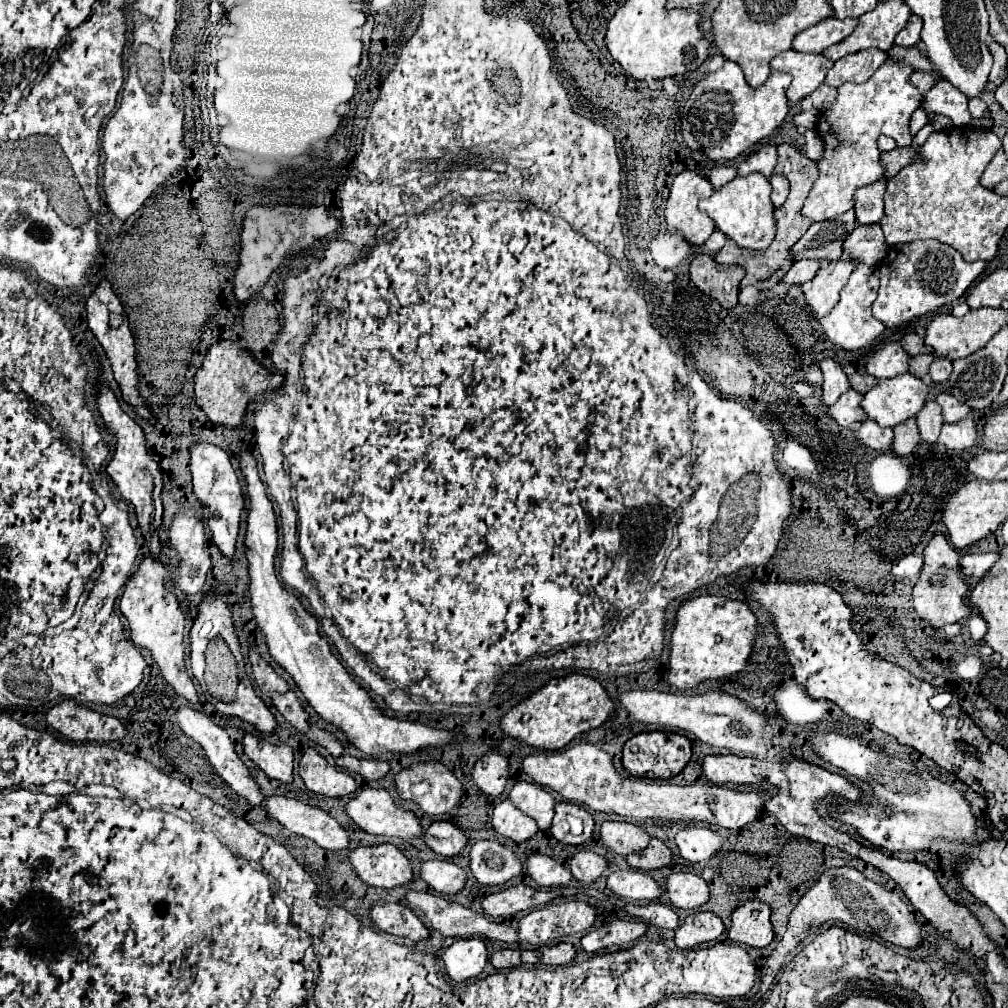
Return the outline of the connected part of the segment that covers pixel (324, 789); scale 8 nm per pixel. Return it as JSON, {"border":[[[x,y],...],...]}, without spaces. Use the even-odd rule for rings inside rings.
{"border":[[[306,748],[300,758],[300,776],[306,788],[328,798],[342,798],[356,792],[356,782],[350,774],[340,772],[314,748]]]}

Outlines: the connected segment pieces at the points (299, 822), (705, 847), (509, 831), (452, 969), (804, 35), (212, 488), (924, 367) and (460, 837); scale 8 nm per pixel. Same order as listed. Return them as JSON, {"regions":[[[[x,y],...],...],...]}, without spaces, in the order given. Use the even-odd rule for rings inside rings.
{"regions":[[[[272,796],[266,798],[266,808],[272,818],[276,818],[290,832],[310,838],[324,850],[344,850],[350,844],[346,830],[326,812],[306,806],[292,798]]],[[[684,828],[676,836],[680,856],[688,862],[706,862],[724,846],[722,838],[708,828]]],[[[504,800],[494,808],[492,826],[498,834],[512,838],[514,842],[530,840],[538,832],[536,822],[530,816],[522,814],[510,800]]],[[[480,938],[470,940],[456,940],[444,954],[442,954],[446,972],[452,980],[464,982],[482,974],[488,952]]],[[[824,18],[822,22],[814,24],[812,28],[802,30],[794,42],[792,50],[796,52],[808,52],[808,54],[820,54],[832,44],[842,42],[850,32],[856,28],[856,18],[846,18],[846,20],[836,20],[836,18]]],[[[198,444],[192,448],[190,468],[194,480],[194,494],[204,504],[214,544],[220,548],[222,556],[232,560],[236,548],[236,536],[240,528],[240,514],[244,508],[244,496],[242,496],[242,486],[238,482],[238,476],[230,464],[230,456],[222,448],[216,448],[212,444]]],[[[920,354],[920,356],[912,356],[910,358],[910,374],[914,374],[916,378],[924,378],[926,376],[926,372],[928,372],[928,368],[930,368],[930,362],[934,360],[934,356],[932,354]]],[[[434,822],[426,834],[424,834],[424,842],[438,854],[446,856],[446,858],[454,858],[460,856],[460,852],[464,850],[464,846],[468,844],[468,838],[464,836],[462,830],[458,830],[454,824],[450,822]]]]}

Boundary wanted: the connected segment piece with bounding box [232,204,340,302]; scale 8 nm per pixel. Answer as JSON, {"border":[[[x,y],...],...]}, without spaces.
{"border":[[[252,206],[248,208],[240,234],[240,262],[234,274],[234,296],[246,302],[258,288],[270,278],[270,274],[282,264],[282,260],[294,252],[300,252],[326,234],[338,232],[340,222],[324,208],[298,208],[298,206]]]}

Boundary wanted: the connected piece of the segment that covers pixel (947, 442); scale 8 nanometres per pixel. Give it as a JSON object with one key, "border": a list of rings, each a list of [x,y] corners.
{"border":[[[964,418],[954,424],[944,424],[938,436],[938,444],[950,450],[966,450],[976,444],[976,424],[972,418]]]}

